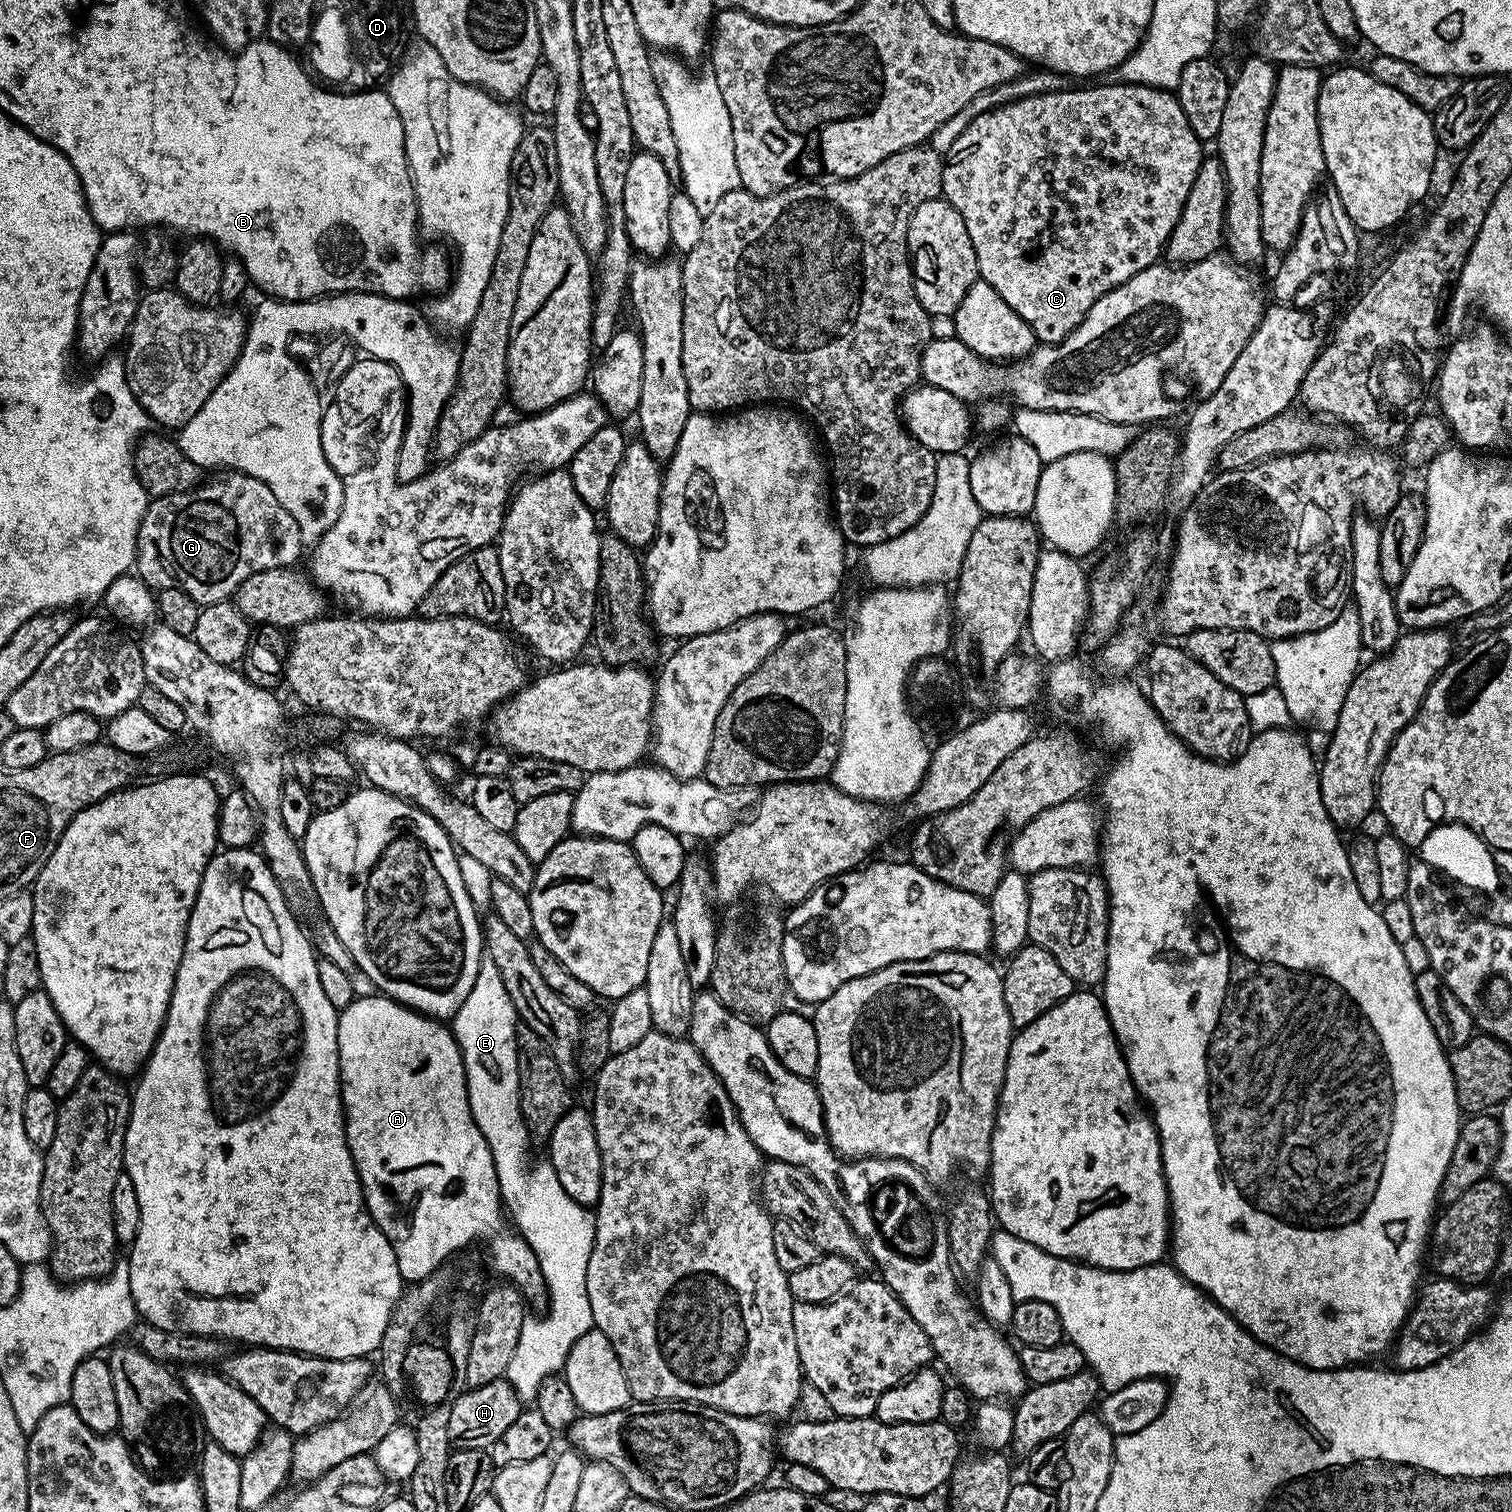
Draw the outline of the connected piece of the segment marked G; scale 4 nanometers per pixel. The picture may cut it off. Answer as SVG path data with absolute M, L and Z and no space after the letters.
M229 471L213 484L202 483L189 492L171 493L153 499L144 511L140 533L136 539L135 571L141 580L153 590L181 588L201 606L227 601L240 583L259 571L287 568L295 565L300 556L302 541L298 522L290 518L286 510L274 498L274 490L258 478L244 476L241 472Z

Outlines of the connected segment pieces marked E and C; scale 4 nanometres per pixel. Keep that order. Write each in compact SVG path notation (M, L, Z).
M486 958L481 959L478 978L474 978L474 986L470 990L470 994L466 994L466 1002L462 1002L462 1006L458 1009L456 1015L452 1017L450 1027L464 1059L464 1069L466 1070L466 1078L468 1079L470 1110L474 1114L474 1122L478 1126L478 1130L482 1130L482 1138L486 1138L486 1146L490 1146L490 1154L494 1158L494 1170L498 1174L500 1199L506 1209L507 1215L510 1217L511 1223L518 1229L519 1235L527 1240L529 1246L532 1248L532 1252L538 1258L538 1266L542 1270L544 1284L548 1287L548 1299L546 1301L548 1313L541 1320L528 1318L524 1321L522 1332L518 1337L518 1346L515 1347L514 1358L511 1359L506 1373L506 1378L510 1382L510 1386L514 1386L514 1390L518 1394L520 1401L532 1402L535 1401L538 1390L542 1386L542 1382L546 1382L546 1378L563 1373L564 1363L574 1346L574 1342L578 1342L578 1338L582 1338L582 1334L593 1331L594 1325L592 1323L592 1315L590 1314L590 1298L586 1298L586 1262L590 1262L590 1250L594 1242L594 1234L596 1233L596 1222L593 1213L585 1205L574 1202L574 1198L570 1198L570 1194L565 1193L565 1190L558 1182L558 1178L552 1175L551 1167L544 1166L544 1168L538 1169L537 1172L528 1172L528 1144L530 1145L530 1137L528 1135L528 1127L525 1126L524 1119L522 1118L522 1110L520 1109L520 1079L518 1078L518 1054L516 1053L517 1023L518 1017L516 1011L510 1002L510 994L506 994L506 986L502 986L502 978L498 974L498 969L494 967L494 962L490 962Z
M1104 82L1093 83L1096 84L1093 88L1069 86L1060 92L1043 92L1037 96L1024 96L1020 100L1009 100L1007 104L999 104L996 108L990 108L988 111L978 114L978 118L974 118L974 122L970 122L970 126L966 126L966 130L962 130L962 134L958 134L958 138L948 147L947 153L943 157L942 186L944 190L942 196L954 206L954 210L958 210L958 214L962 214L962 222L966 222L966 234L970 234L970 242L974 246L976 271L979 279L994 286L994 290L998 290L1002 302L1006 302L1006 306L1010 306L1010 310L1014 310L1014 314L1018 314L1018 318L1022 318L1026 322L1026 326L1030 326L1030 330L1036 335L1040 344L1060 344L1087 318L1090 306L1094 306L1094 302L1098 302L1098 298L1102 298L1107 292L1117 288L1119 284L1124 284L1130 278L1134 278L1134 274L1146 270L1151 264L1157 263L1163 257L1166 242L1182 214L1182 206L1186 206L1186 194L1190 194L1190 186L1194 186L1194 178L1200 169L1202 141L1194 134L1194 130L1190 130L1190 122L1186 122L1186 114L1182 114L1182 106L1176 101L1175 95L1171 91L1142 86L1141 84L1100 83Z

